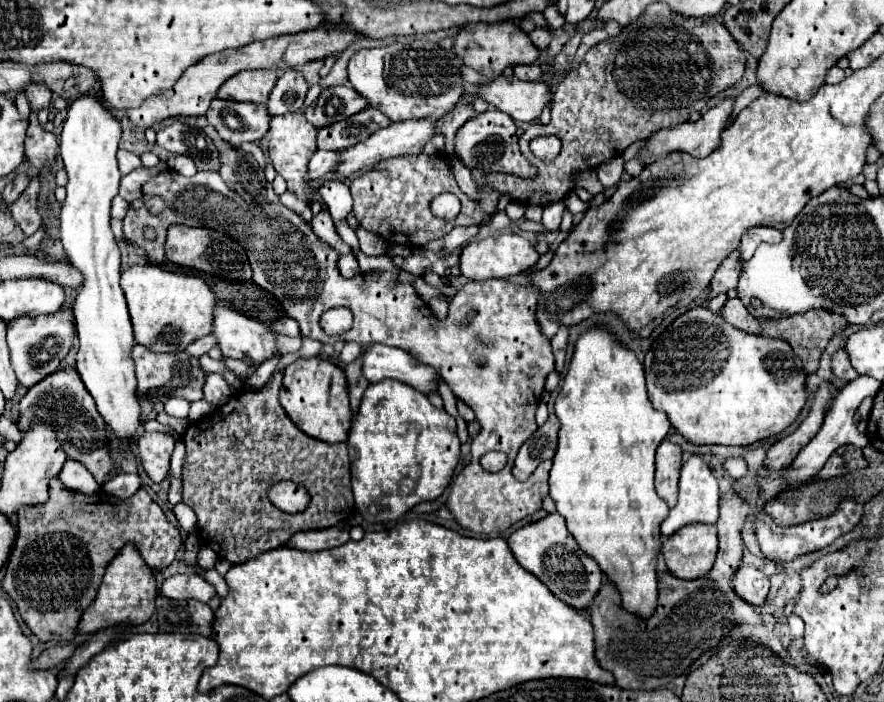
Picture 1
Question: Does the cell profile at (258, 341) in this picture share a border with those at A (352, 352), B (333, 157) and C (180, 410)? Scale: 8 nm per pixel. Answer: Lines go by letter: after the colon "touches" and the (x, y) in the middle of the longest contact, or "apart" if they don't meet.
A: apart
B: apart
C: apart

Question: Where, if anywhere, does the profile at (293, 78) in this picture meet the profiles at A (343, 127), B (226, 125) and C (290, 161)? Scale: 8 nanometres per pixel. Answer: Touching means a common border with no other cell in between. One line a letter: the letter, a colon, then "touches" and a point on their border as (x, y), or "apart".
A: apart
B: touches (267, 111)
C: touches (286, 112)

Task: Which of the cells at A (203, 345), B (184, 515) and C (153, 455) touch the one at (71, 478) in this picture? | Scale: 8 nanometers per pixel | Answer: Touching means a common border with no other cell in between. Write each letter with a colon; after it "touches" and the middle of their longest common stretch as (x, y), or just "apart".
A: apart
B: apart
C: apart

